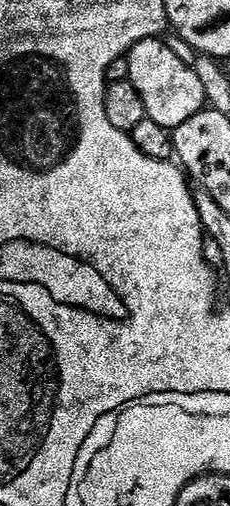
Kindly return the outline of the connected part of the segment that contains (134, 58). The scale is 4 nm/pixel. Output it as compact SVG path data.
M147 38L129 50L127 81L138 88L138 96L142 96L144 113L149 123L161 126L165 132L177 130L190 116L205 109L206 101L202 83L198 80L195 69L187 66L170 47L160 38Z

